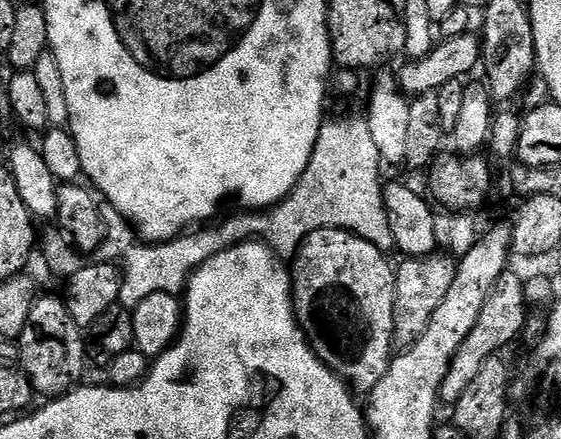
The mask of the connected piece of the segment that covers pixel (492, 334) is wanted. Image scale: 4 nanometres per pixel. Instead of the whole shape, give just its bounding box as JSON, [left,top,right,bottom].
[440,271,530,406]

